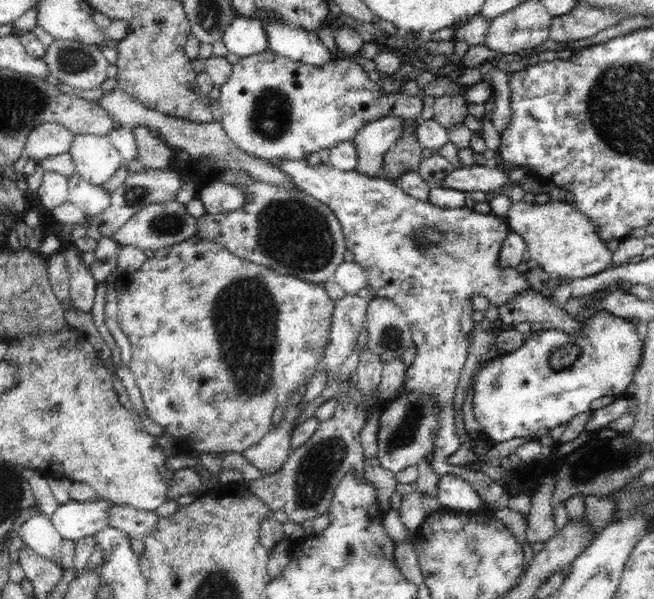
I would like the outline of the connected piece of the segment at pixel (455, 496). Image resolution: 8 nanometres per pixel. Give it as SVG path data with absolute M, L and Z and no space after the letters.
M442 475L438 479L437 499L441 508L456 512L478 512L486 510L480 494L468 481L456 475Z

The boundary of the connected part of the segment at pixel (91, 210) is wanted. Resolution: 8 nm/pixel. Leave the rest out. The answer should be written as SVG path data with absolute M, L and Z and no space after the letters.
M76 172L68 179L68 188L69 201L79 206L88 216L96 217L110 204L110 195L101 186L90 184Z

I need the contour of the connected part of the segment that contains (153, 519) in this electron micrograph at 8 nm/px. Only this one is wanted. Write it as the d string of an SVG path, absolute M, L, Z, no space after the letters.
M112 504L110 526L120 529L130 539L144 540L156 528L159 515L156 511L140 510L126 504Z

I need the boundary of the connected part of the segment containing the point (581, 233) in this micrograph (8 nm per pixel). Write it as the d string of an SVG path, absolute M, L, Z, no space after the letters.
M522 200L512 203L505 220L510 231L524 237L531 259L552 277L580 279L613 267L613 252L596 233L594 223L573 203L547 201L540 205Z

